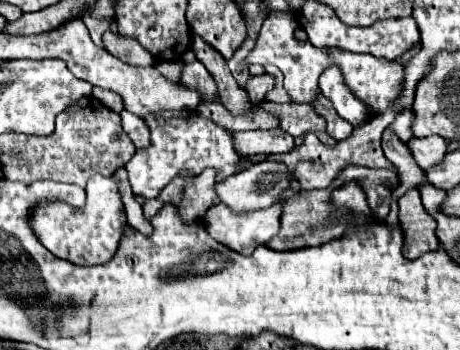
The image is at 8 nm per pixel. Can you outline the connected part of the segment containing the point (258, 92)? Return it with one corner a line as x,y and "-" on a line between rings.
262,74
262,76
250,76
250,80
246,82
244,90
248,92
248,98
252,104
258,104
264,100
266,92
272,90
274,86
274,76
270,74

